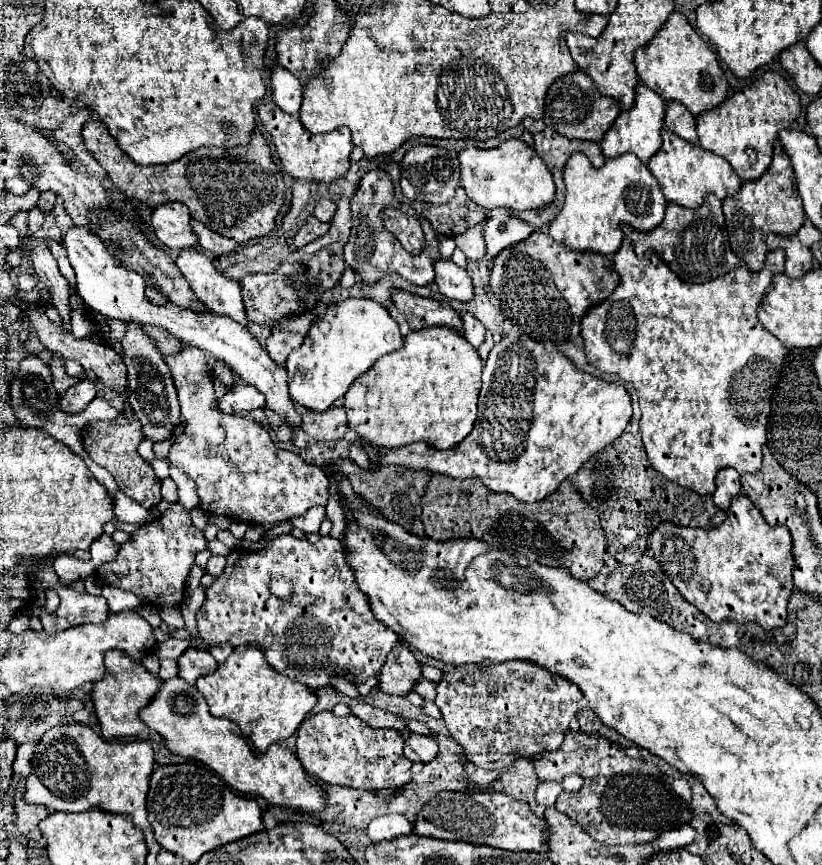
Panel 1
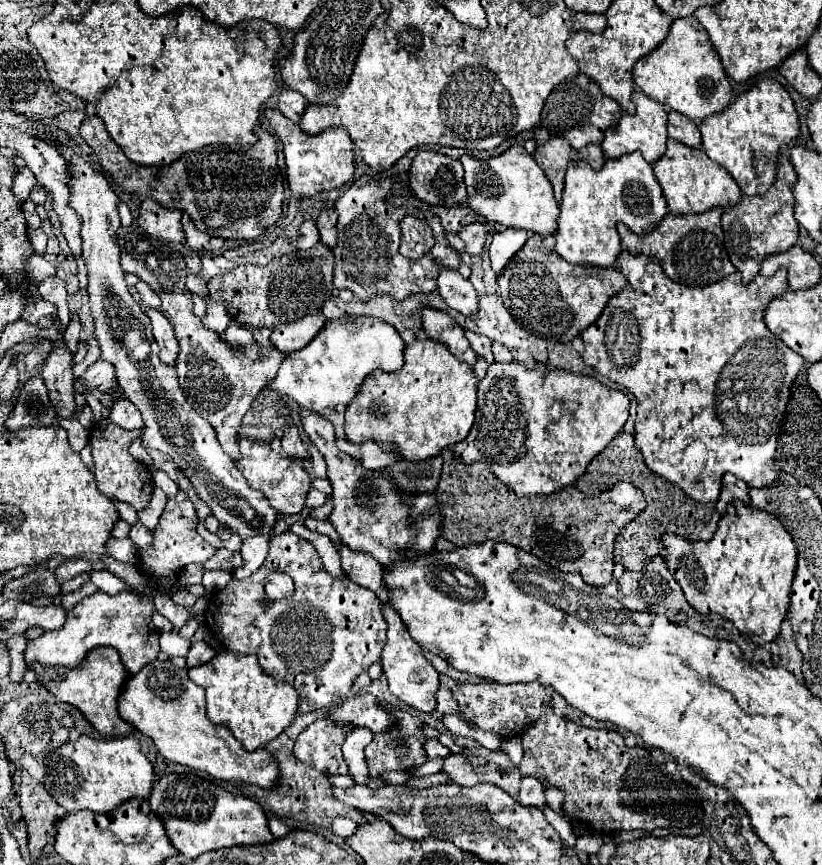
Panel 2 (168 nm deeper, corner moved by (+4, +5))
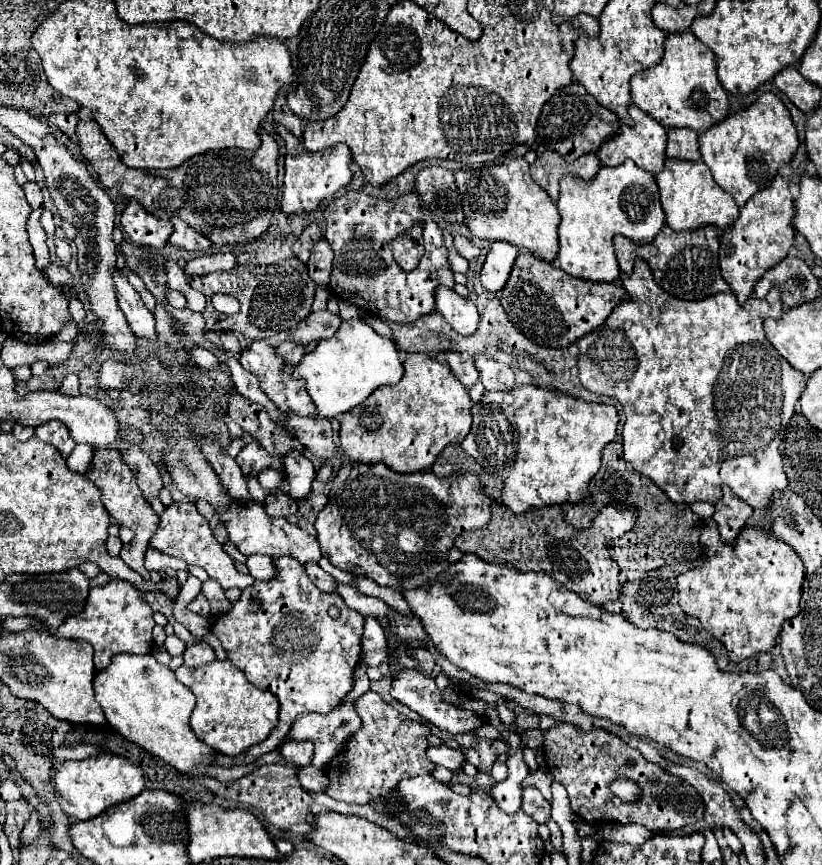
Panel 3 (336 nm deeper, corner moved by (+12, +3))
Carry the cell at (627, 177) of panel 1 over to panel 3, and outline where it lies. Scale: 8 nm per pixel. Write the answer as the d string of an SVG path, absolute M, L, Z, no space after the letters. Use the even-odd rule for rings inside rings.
M624 161L618 167L600 167L596 177L584 181L576 175L566 175L560 181L560 249L556 261L562 271L586 281L616 281L620 275L614 255L612 237L616 233L634 243L650 243L664 225L658 185L652 173L638 169L634 161Z

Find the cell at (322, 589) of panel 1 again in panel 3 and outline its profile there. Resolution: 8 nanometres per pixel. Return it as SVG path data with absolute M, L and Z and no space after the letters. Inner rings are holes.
M274 557L272 563L276 567L276 577L254 581L254 585L244 589L228 613L214 617L210 633L220 639L228 659L244 671L246 679L278 697L280 721L266 741L236 757L218 755L216 765L244 765L278 749L300 713L332 711L354 685L352 675L362 655L364 615L350 609L338 593L320 591L296 557ZM252 599L262 601L262 609L258 613L250 611Z

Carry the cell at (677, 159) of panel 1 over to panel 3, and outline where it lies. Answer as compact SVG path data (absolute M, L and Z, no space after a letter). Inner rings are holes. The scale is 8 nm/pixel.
M666 159L664 169L656 173L656 183L660 187L660 203L666 215L666 223L674 231L690 231L700 225L716 225L724 229L738 217L738 205L734 197L716 185L708 165L702 161Z

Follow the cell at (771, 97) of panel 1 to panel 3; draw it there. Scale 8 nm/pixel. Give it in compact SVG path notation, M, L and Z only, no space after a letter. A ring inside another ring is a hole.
M762 93L750 107L728 115L700 135L700 155L710 167L714 181L742 207L754 193L768 187L780 163L788 163L798 149L798 135L790 111L772 93Z

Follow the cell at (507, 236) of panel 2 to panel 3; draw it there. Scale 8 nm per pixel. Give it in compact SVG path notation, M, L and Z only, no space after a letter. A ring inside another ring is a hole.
M492 241L490 243L486 263L480 271L480 281L482 281L484 289L488 289L488 291L502 289L502 285L506 283L506 277L510 275L516 255L518 255L518 249L514 245L508 245L506 241Z

